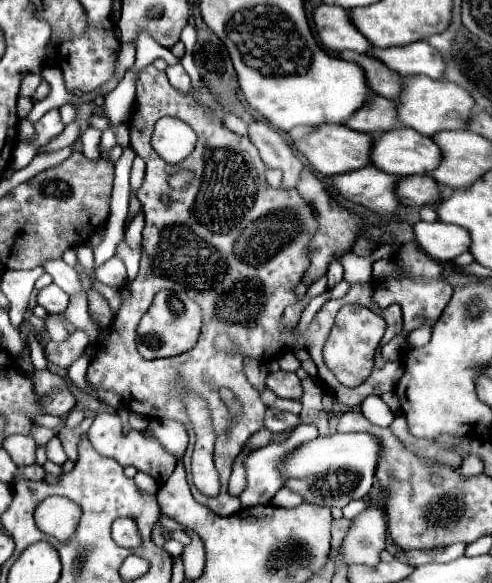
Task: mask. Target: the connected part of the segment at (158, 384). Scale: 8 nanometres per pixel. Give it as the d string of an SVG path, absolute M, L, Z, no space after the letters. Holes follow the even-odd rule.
M152 65L144 67L136 75L136 105L128 127L130 147L146 161L146 179L138 191L146 219L142 231L142 263L138 277L130 281L126 289L122 289L122 307L112 321L112 329L100 335L98 353L88 367L88 381L122 395L124 405L128 405L134 413L152 419L158 417L182 421L190 435L184 467L188 471L187 481L194 499L222 517L232 515L242 509L240 499L228 493L232 463L250 435L262 429L266 411L259 391L249 384L245 376L244 358L270 361L278 353L290 351L300 359L302 367L312 375L312 379L334 389L338 401L350 407L358 407L368 395L382 395L392 391L402 377L402 365L376 357L372 375L360 387L350 389L338 383L332 371L324 365L322 343L328 339L334 317L342 305L358 303L382 315L386 321L386 337L382 343L400 333L402 311L398 305L390 305L386 309L372 305L372 287L352 285L340 303L324 303L324 309L314 315L312 323L295 336L298 324L284 327L282 315L288 305L302 301L302 295L294 293L294 269L310 267L308 247L312 237L318 233L314 209L300 197L296 189L272 189L266 183L266 165L262 163L250 139L226 129L220 121L216 121L216 117L212 117L212 113L204 111L200 105L196 111L194 95L174 89L166 73ZM166 115L186 121L198 135L196 149L180 165L166 165L166 161L158 157L150 145L154 123ZM176 169L190 169L196 173L196 179L188 189L176 191L168 185L168 175ZM160 289L186 291L204 309L204 325L196 347L182 357L148 360L138 353L136 325ZM224 331L232 335L234 343L238 343L238 353L230 355L214 347L214 337ZM174 373L180 373L180 382ZM221 387L230 389L240 401L242 413L238 417L234 417L228 409L216 409L220 403L226 405L218 394ZM187 390L193 391L198 397L204 397L210 409L210 421L216 433L214 463L222 481L220 497L204 497L189 474L196 435L183 404L182 396ZM226 427L230 427L230 435L226 435Z

